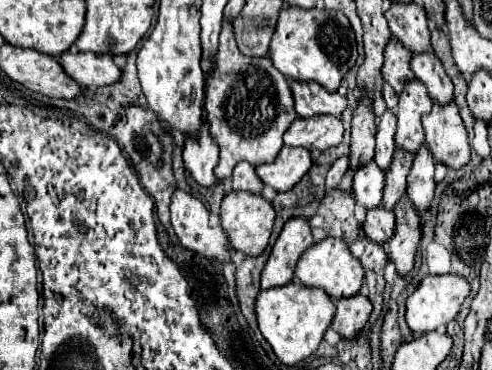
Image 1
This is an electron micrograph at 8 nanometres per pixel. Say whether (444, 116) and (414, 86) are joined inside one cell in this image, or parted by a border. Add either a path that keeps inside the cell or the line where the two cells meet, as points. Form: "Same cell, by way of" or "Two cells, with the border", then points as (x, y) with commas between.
Two cells, with the border (425, 145), (425, 132), (422, 126), (422, 118), (431, 112), (431, 109), (433, 108), (434, 104)

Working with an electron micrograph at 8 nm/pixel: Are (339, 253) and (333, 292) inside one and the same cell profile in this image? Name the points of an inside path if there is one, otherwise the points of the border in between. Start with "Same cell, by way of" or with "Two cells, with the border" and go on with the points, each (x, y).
Same cell, by way of (341, 286)

